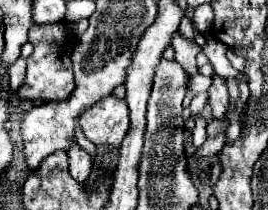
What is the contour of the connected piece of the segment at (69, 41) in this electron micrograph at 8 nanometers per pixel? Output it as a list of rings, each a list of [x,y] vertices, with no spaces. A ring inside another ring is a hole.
[[[63,23],[53,25],[33,25],[29,29],[29,43],[33,45],[33,53],[27,59],[27,77],[19,89],[19,99],[23,101],[63,101],[71,95],[75,89],[73,79],[73,65],[71,65],[71,53],[75,47],[75,35],[71,35]]]

